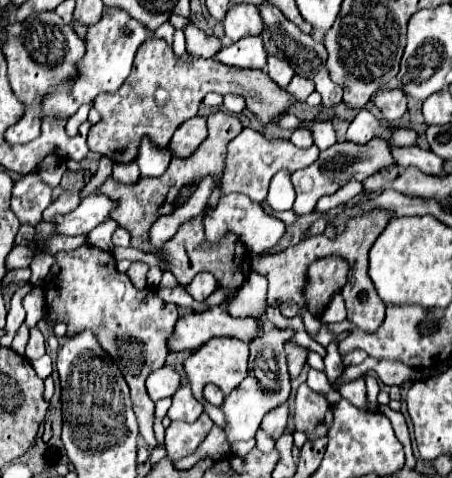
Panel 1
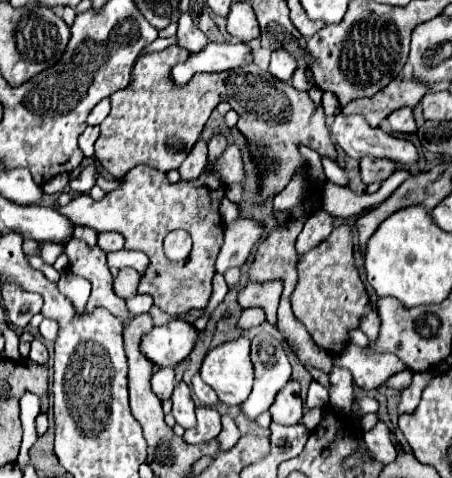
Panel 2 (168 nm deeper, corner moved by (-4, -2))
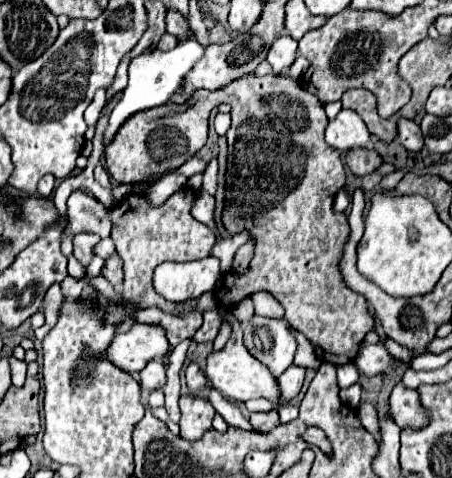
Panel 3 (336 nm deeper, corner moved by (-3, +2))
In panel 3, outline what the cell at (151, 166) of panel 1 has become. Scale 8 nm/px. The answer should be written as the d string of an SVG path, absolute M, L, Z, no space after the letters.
M169 174L169 176L163 176L159 182L151 184L149 188L143 190L143 196L147 196L147 202L151 200L151 204L163 204L163 200L167 200L169 196L173 196L175 192L187 188L187 176L183 174Z

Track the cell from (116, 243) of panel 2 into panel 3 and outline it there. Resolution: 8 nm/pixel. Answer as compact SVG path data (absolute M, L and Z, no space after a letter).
M75 190L67 200L69 224L63 231L61 240L68 235L79 233L99 234L101 238L107 238L111 234L111 218L103 204L93 202L95 198Z

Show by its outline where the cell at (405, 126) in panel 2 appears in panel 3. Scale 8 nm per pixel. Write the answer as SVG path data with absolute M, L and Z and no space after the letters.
M401 120L401 124L399 124L399 142L409 152L421 152L421 148L423 148L421 128L413 120Z

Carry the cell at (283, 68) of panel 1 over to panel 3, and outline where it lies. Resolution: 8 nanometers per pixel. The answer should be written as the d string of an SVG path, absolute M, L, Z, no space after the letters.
M279 36L267 54L267 62L273 66L275 74L287 72L289 66L295 62L295 58L297 58L297 40L293 40L291 36Z

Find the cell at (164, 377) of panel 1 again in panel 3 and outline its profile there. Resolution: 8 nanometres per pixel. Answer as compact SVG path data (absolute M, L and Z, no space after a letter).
M149 360L149 364L139 372L139 384L143 390L157 390L165 386L165 366L161 360Z

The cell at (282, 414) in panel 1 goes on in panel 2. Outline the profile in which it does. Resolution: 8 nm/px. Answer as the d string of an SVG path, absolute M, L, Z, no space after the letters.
M290 380L282 392L278 392L274 404L270 406L272 422L276 424L296 424L302 418L302 400L300 400L300 384Z

